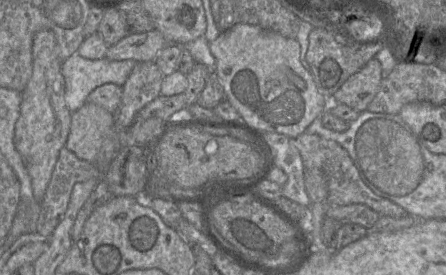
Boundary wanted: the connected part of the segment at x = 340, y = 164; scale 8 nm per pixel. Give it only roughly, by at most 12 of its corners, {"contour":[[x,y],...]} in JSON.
{"contour":[[306,132],[290,142],[305,168],[324,172],[329,205],[364,204],[400,218],[402,207],[363,182],[338,142]]}

